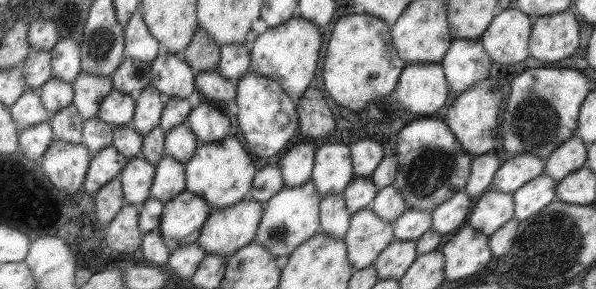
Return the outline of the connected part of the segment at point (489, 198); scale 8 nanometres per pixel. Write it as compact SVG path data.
M487 191L474 201L467 225L488 236L493 235L499 226L514 217L514 197L511 193Z

